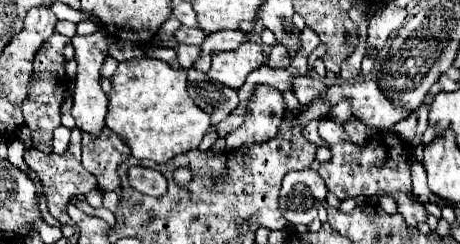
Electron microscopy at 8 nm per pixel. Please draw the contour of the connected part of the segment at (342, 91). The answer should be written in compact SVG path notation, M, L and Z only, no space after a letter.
M326 81L326 91L320 99L328 101L330 107L344 99L352 105L352 115L368 127L376 127L380 131L388 131L400 119L408 117L406 111L398 111L394 103L390 103L374 81Z

